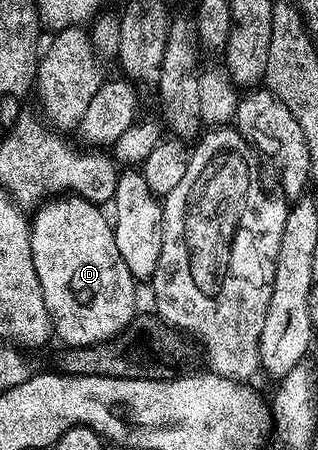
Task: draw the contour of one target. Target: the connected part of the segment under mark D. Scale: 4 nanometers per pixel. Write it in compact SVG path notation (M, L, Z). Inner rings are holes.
M55 196L43 203L34 211L30 219L31 247L33 248L33 268L37 268L37 280L41 280L41 292L45 296L45 308L51 317L51 325L57 338L68 347L92 346L98 342L107 342L116 338L132 325L131 317L135 314L135 286L137 279L131 275L129 268L125 268L125 260L121 260L121 252L117 252L117 240L115 239L115 228L110 217L102 214L100 207L93 202L86 202L78 196Z

